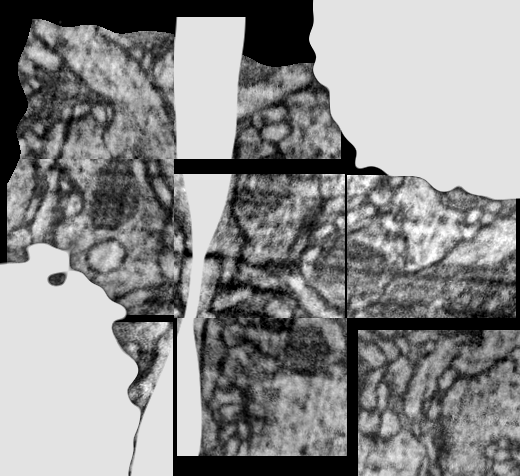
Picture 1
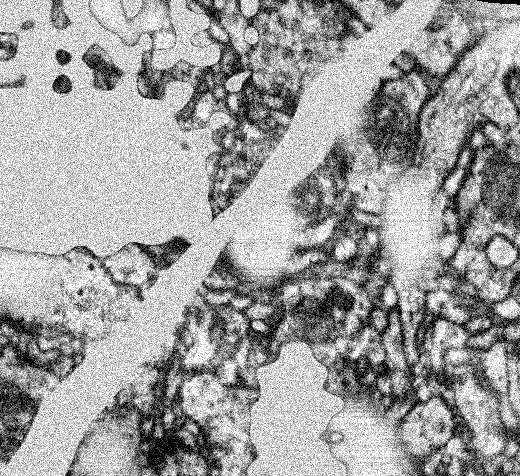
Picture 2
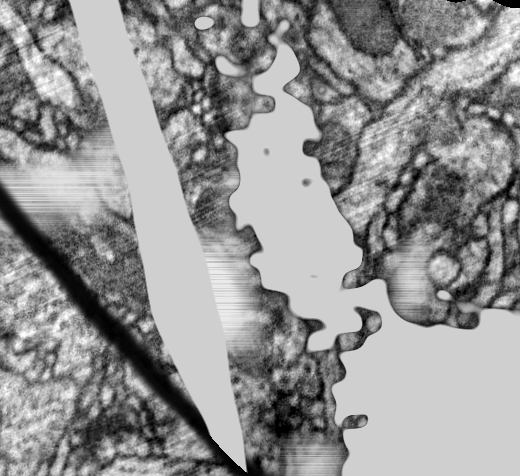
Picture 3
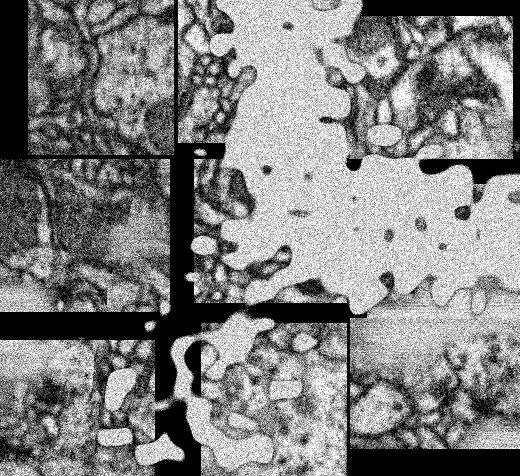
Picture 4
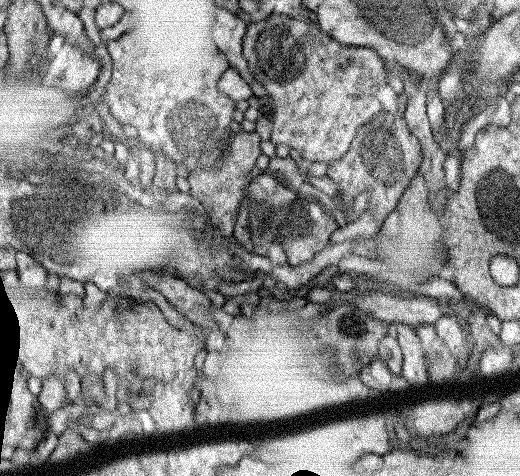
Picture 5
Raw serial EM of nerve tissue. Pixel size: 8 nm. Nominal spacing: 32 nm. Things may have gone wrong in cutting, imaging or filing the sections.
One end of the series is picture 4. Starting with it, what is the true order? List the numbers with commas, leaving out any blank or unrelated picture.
4, 5, 1, 2, 3

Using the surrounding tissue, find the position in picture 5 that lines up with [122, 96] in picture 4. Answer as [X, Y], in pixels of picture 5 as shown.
[139, 101]

